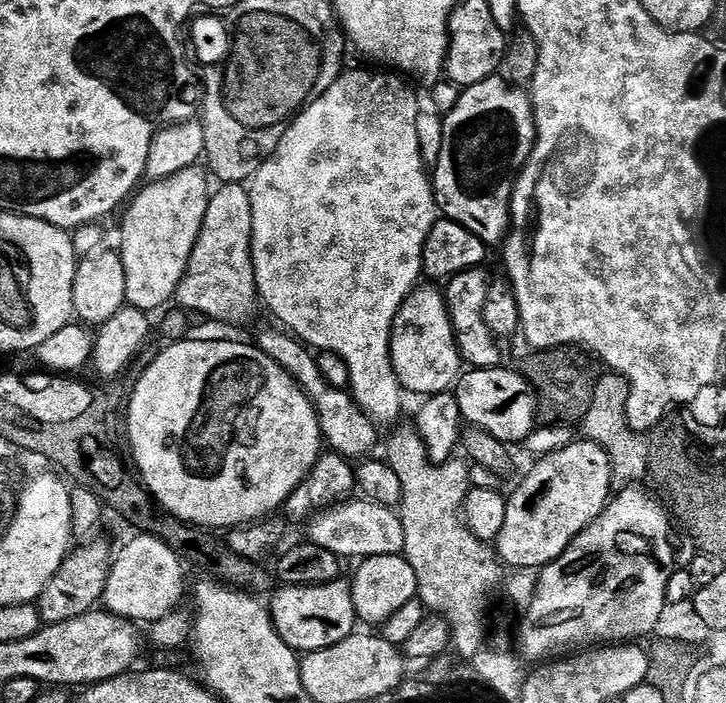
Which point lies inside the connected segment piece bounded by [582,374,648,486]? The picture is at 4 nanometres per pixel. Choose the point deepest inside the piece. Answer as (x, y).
(606, 420)

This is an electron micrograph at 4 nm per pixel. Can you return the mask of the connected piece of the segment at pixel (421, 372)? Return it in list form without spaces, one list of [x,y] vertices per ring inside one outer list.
[[[417,287],[404,300],[392,327],[392,365],[405,393],[417,392],[420,398],[447,392],[462,372],[460,348],[452,329],[446,296],[439,287]]]

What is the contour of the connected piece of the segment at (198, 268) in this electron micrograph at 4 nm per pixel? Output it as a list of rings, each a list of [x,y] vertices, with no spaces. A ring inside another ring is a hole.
[[[225,184],[211,193],[206,218],[196,239],[187,272],[174,297],[175,303],[189,313],[201,312],[220,320],[243,304],[257,299],[256,271],[252,260],[253,207],[244,184]]]

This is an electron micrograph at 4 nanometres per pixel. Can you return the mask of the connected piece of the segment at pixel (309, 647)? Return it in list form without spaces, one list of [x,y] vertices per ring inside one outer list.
[[[341,578],[322,586],[305,588],[284,586],[279,590],[281,592],[277,591],[271,597],[273,600],[270,600],[272,621],[282,642],[286,642],[286,646],[293,648],[297,654],[332,647],[351,636],[357,627],[358,619],[354,600],[351,598],[351,583],[347,579]]]

